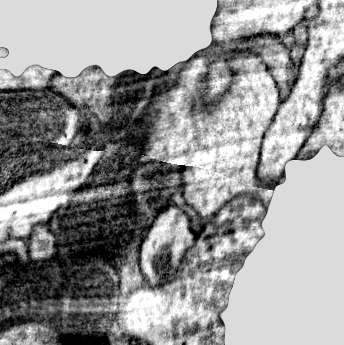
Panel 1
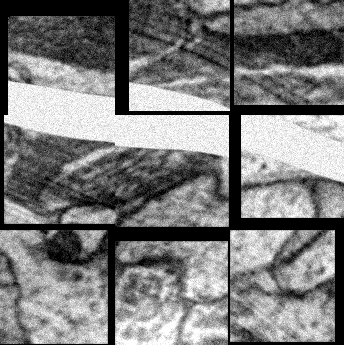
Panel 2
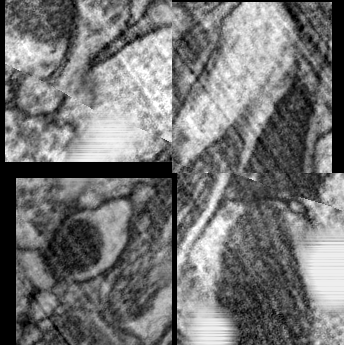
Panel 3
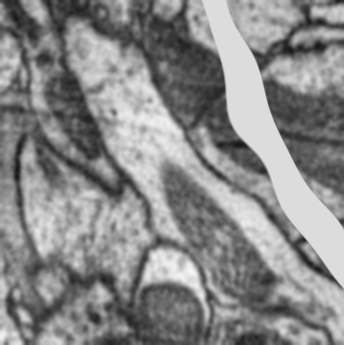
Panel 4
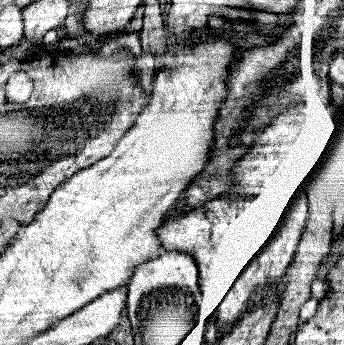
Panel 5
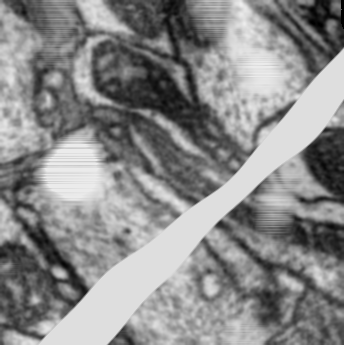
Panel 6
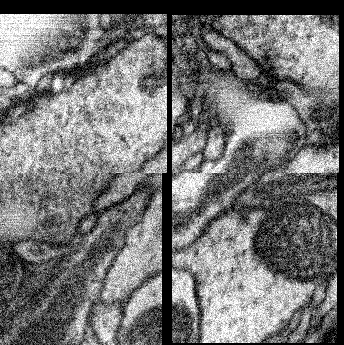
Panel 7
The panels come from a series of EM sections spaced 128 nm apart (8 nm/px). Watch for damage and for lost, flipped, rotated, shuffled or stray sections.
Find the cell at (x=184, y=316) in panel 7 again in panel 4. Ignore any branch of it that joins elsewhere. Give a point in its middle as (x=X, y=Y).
(x=170, y=308)

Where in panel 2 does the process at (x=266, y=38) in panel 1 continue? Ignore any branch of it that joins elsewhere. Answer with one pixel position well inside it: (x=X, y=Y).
(x=333, y=200)

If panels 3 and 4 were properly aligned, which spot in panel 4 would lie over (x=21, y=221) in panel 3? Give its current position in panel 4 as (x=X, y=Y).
(x=125, y=337)

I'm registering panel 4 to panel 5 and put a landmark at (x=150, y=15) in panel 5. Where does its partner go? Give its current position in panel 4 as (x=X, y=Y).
(x=160, y=33)

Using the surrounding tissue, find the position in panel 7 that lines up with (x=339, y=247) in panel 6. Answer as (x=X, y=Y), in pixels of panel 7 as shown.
(x=63, y=307)

